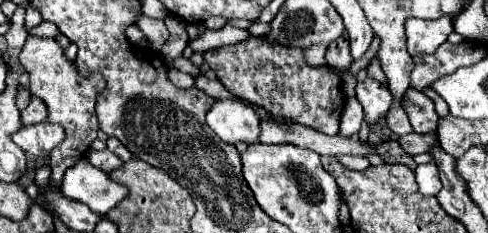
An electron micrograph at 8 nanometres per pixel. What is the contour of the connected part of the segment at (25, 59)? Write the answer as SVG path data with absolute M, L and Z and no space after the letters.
M27 35L19 61L29 73L31 95L41 97L49 109L49 121L65 129L65 141L51 151L51 161L49 161L51 171L53 171L49 181L53 185L61 185L65 171L73 167L79 159L83 159L85 157L83 153L89 149L91 141L97 139L99 123L95 115L95 103L97 103L97 95L103 91L107 83L97 73L87 75L87 77L79 75L79 71L75 71L75 63L65 55L63 47L55 39L47 39L47 37Z

